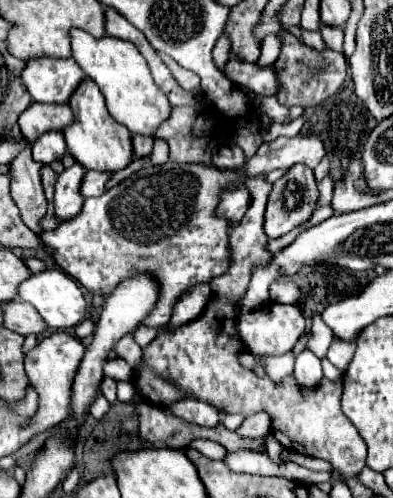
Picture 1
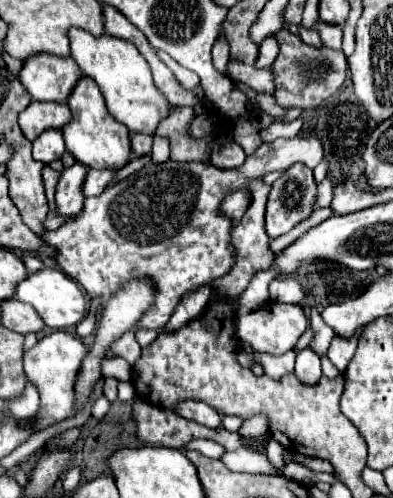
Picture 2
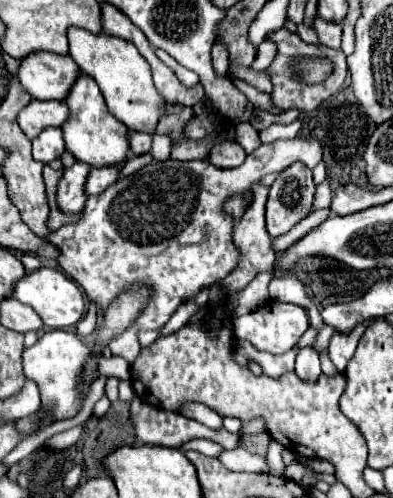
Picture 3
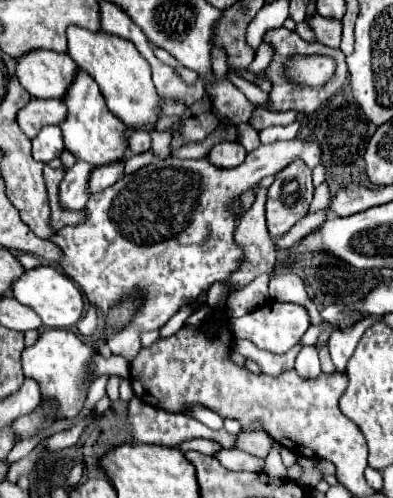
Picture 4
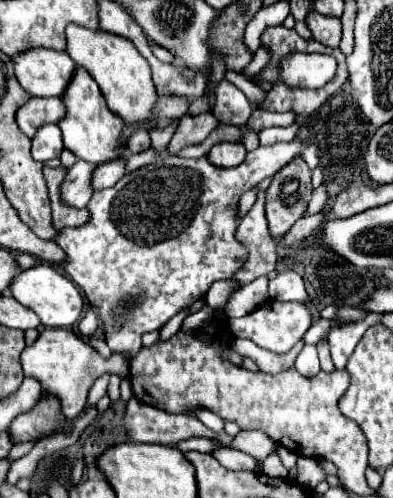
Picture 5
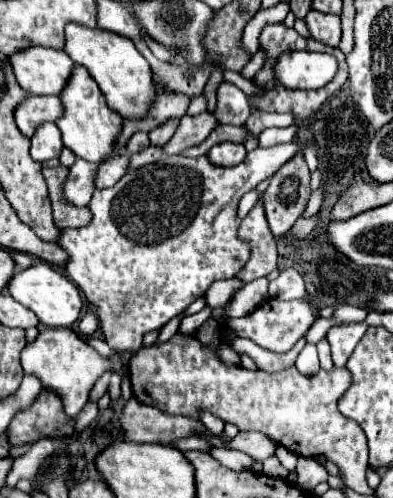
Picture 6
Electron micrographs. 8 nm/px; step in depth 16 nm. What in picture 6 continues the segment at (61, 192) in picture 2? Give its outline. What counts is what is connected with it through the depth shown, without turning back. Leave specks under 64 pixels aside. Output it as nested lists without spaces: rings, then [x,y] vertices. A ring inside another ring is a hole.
[[[76,158],[74,166],[70,168],[68,180],[64,184],[64,196],[68,202],[74,206],[86,206],[88,200],[92,198],[94,192],[94,182],[96,182],[96,172],[100,164],[92,164],[88,160]]]

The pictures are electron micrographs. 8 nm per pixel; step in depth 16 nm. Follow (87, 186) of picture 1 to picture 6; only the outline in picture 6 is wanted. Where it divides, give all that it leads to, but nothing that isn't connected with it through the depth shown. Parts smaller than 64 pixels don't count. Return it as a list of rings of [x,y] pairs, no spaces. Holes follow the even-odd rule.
[[[120,152],[120,154],[108,158],[106,162],[102,162],[98,176],[96,176],[96,188],[108,188],[108,186],[116,184],[126,174],[128,164],[130,164],[130,156],[126,152]]]

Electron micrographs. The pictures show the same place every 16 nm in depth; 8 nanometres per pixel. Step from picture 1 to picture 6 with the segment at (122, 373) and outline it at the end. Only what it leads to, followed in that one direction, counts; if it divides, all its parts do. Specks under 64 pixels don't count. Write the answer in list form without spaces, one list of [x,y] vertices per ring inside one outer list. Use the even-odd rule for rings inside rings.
[[[40,328],[36,340],[26,344],[26,348],[22,352],[22,368],[26,374],[38,376],[42,380],[42,386],[58,392],[62,396],[66,414],[76,418],[76,414],[88,402],[88,394],[90,394],[94,382],[110,368],[112,368],[112,372],[120,374],[122,362],[120,362],[118,354],[112,356],[112,362],[102,358],[72,328]]]

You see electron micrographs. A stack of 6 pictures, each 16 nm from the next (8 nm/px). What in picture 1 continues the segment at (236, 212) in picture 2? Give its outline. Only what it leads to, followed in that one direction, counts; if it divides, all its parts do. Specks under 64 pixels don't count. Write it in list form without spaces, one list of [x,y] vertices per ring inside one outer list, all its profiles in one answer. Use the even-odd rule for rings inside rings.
[[[238,188],[238,190],[228,190],[224,194],[224,198],[220,200],[218,206],[218,216],[224,216],[228,220],[238,220],[244,216],[244,212],[250,206],[250,192],[246,188]]]

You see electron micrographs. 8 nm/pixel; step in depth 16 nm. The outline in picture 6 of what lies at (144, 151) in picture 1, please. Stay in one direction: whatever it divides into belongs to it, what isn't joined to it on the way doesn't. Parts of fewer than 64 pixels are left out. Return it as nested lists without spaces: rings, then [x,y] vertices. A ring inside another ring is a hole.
[[[136,132],[130,140],[128,140],[128,144],[126,144],[126,150],[130,152],[130,154],[134,154],[134,152],[138,152],[138,150],[142,150],[142,148],[146,148],[148,146],[148,134],[146,132]]]

